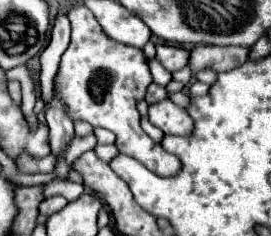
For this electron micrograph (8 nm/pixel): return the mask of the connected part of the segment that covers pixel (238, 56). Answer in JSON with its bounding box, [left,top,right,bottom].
[188,46,248,74]

